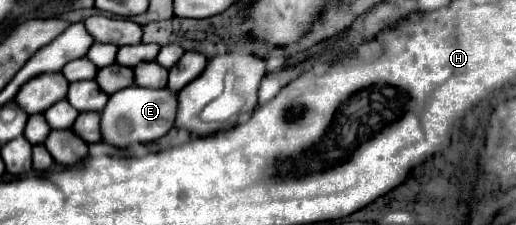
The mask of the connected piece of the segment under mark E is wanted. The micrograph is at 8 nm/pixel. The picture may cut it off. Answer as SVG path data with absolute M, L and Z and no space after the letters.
M131 85L109 97L101 113L101 133L103 139L115 147L127 147L131 143L147 143L163 137L175 123L177 117L177 93L171 89L149 89Z

